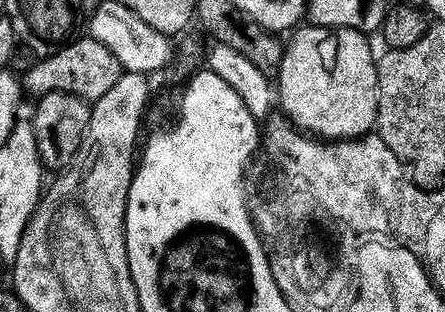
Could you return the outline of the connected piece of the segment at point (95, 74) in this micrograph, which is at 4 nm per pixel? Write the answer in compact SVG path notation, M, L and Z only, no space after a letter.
M78 36L57 51L37 59L23 75L23 89L34 98L46 96L50 92L68 92L93 102L104 96L123 71L119 59L103 43L91 36Z

